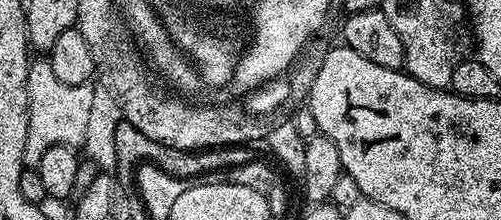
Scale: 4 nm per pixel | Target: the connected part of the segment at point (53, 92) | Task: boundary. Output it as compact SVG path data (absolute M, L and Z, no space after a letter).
M35 57L30 63L27 74L28 122L26 147L23 151L23 164L36 168L42 155L52 146L70 145L78 148L83 145L91 124L93 114L94 88L88 84L69 86L54 74L45 57Z

